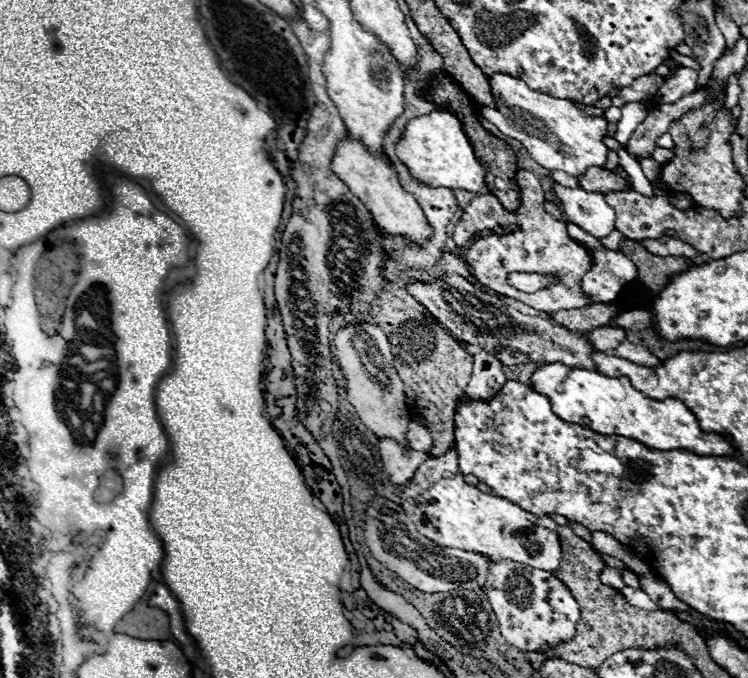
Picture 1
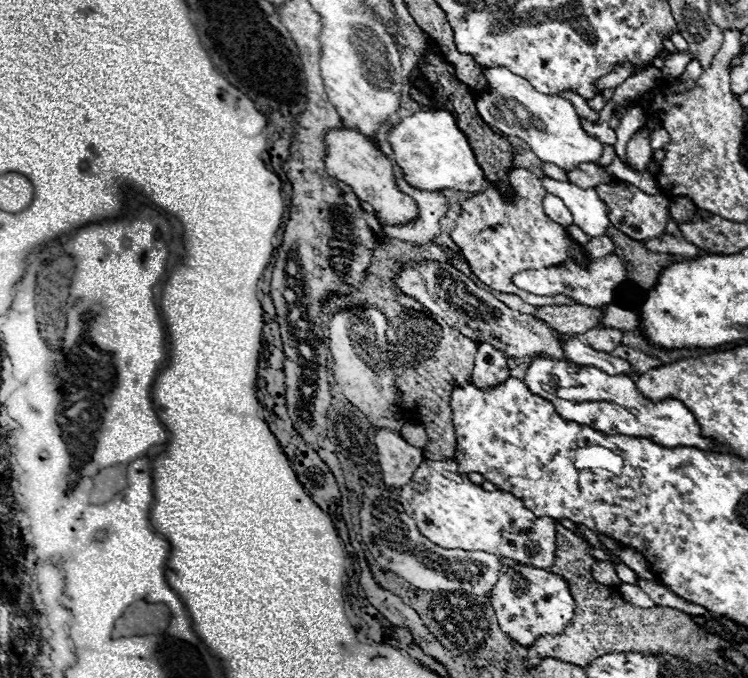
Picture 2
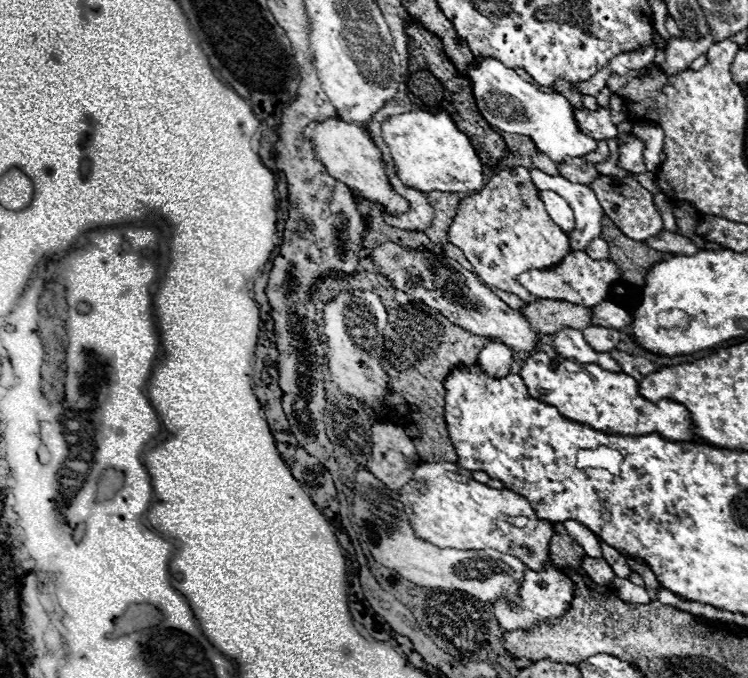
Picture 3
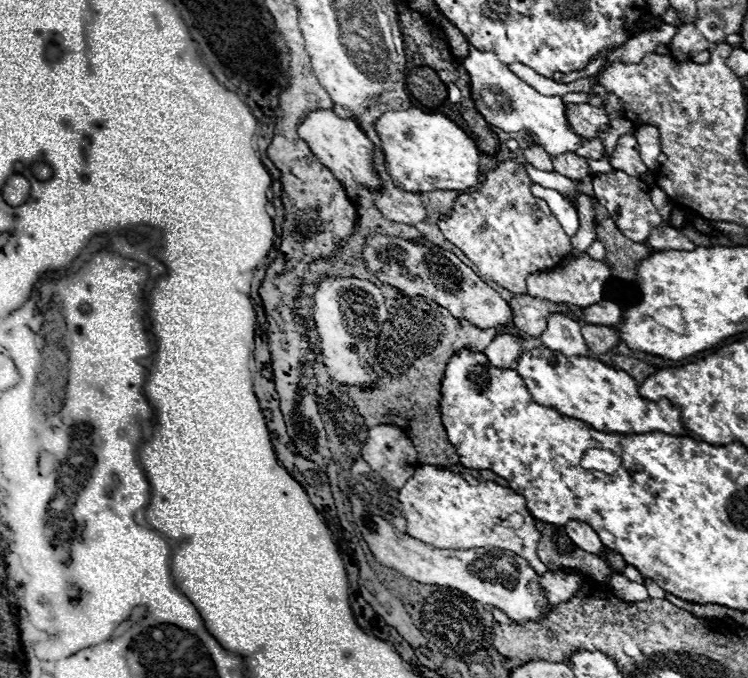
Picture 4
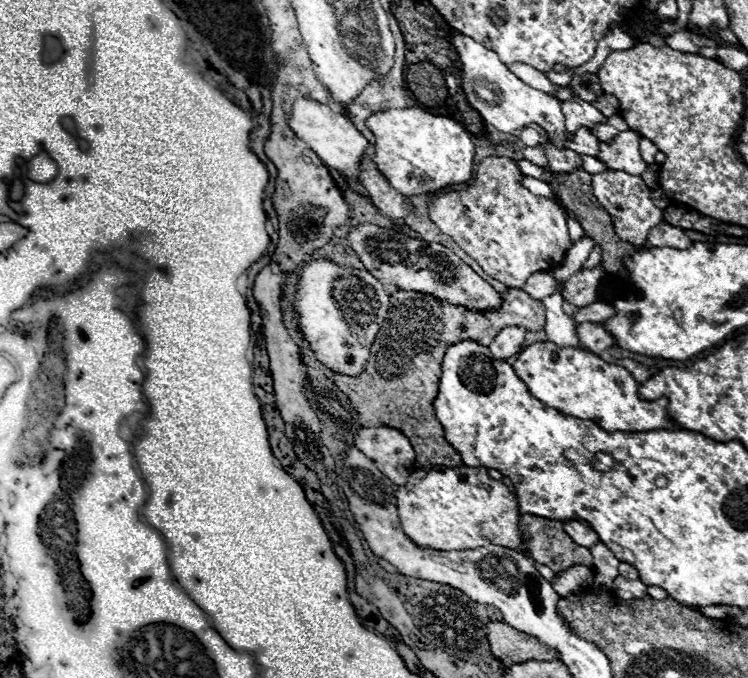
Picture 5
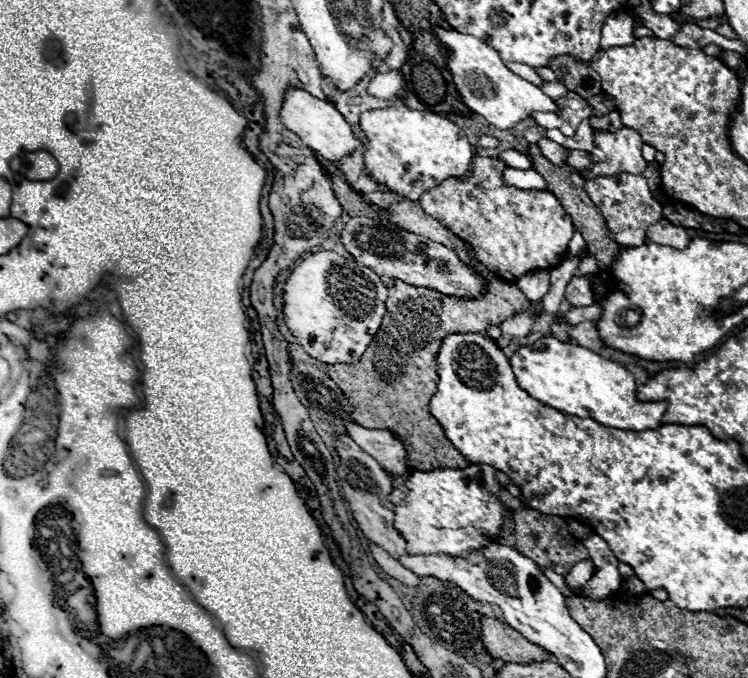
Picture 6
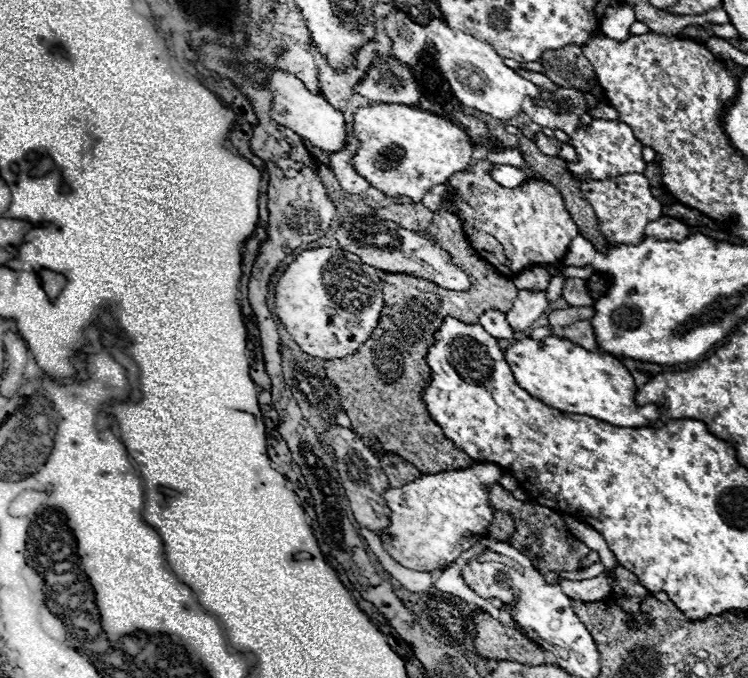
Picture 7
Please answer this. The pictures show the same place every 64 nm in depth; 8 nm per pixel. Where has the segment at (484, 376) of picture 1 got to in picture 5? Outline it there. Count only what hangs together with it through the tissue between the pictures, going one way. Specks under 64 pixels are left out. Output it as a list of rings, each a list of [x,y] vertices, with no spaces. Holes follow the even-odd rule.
[[[506,326],[502,328],[502,332],[498,332],[498,336],[494,338],[494,342],[490,344],[490,350],[496,358],[504,358],[508,360],[510,356],[520,352],[520,346],[524,342],[526,336],[526,328],[522,326]]]

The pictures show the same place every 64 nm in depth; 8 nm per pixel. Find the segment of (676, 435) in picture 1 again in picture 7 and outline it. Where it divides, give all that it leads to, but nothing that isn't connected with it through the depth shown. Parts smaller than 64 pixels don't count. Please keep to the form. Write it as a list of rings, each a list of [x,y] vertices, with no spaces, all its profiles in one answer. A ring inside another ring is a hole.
[[[522,336],[520,340],[514,340],[504,354],[516,382],[546,406],[568,414],[586,414],[614,426],[650,426],[650,422],[658,418],[658,408],[654,404],[636,406],[634,378],[624,364],[610,354],[584,350],[582,346],[558,336],[546,336],[544,342]]]

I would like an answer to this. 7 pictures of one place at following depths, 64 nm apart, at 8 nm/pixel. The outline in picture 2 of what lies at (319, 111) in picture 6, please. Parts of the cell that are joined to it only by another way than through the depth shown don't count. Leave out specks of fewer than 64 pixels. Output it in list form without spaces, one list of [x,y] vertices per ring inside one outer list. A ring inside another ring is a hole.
[[[340,126],[324,132],[322,142],[326,144],[326,172],[330,172],[330,176],[334,176],[336,180],[348,184],[360,200],[368,202],[378,212],[382,224],[404,224],[418,216],[416,202],[398,190],[390,160],[374,146],[370,138],[366,138],[358,130]]]

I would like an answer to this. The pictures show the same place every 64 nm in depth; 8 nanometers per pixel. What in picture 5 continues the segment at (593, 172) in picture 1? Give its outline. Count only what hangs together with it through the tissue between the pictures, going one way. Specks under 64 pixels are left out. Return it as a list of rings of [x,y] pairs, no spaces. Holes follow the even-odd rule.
[[[544,142],[544,152],[554,172],[572,172],[572,170],[578,170],[578,166],[582,164],[576,152],[568,148],[554,148],[550,142]]]

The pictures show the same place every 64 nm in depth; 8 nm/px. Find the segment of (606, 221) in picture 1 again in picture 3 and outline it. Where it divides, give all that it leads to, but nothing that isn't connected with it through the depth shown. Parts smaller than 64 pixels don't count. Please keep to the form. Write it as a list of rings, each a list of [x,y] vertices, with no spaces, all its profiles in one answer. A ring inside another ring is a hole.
[[[530,170],[536,188],[546,188],[558,192],[574,210],[576,228],[570,234],[572,250],[584,250],[594,238],[600,236],[600,222],[602,222],[602,206],[598,204],[594,192],[588,186],[572,184],[562,176],[548,176],[540,170]]]

